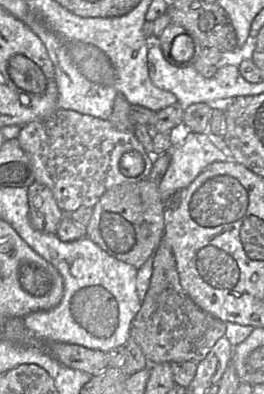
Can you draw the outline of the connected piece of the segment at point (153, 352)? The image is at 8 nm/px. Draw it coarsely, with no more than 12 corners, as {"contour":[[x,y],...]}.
{"contour":[[164,236],[130,341],[197,363],[226,332],[182,289]]}

